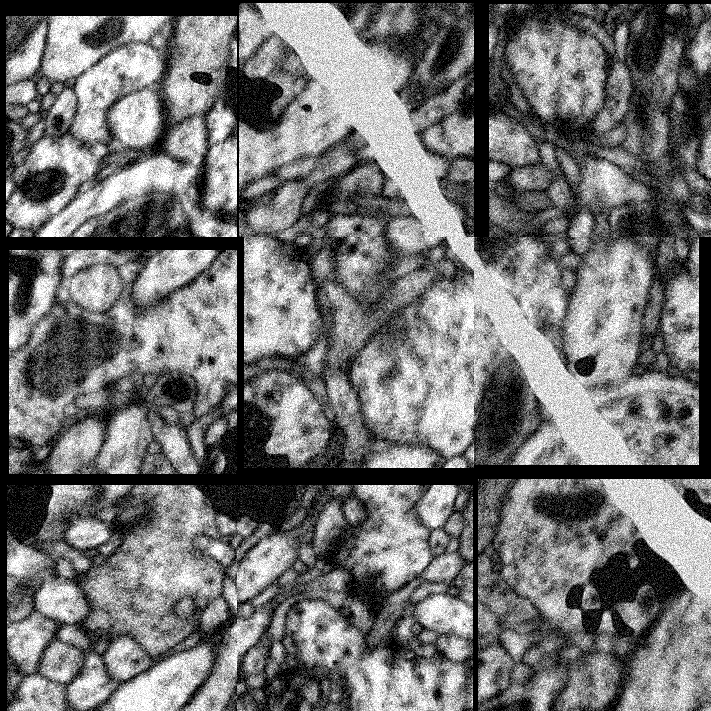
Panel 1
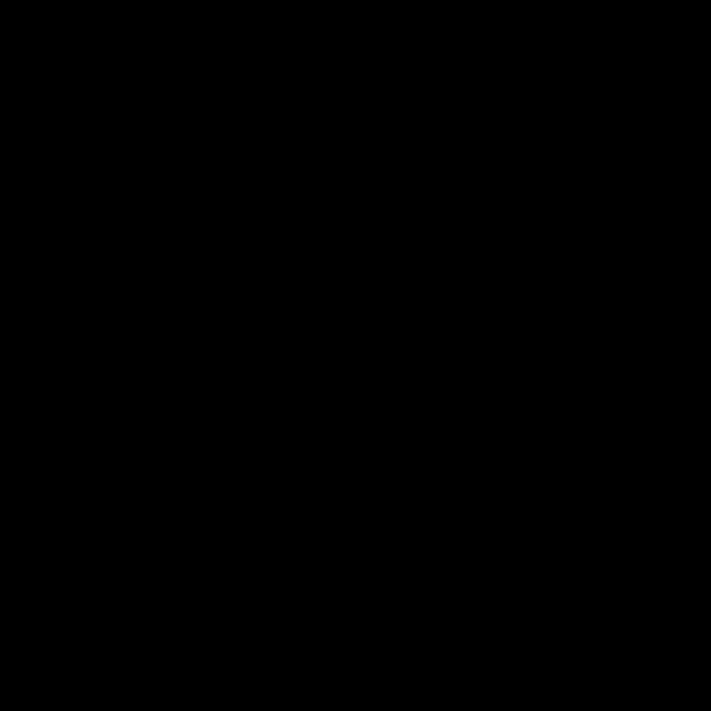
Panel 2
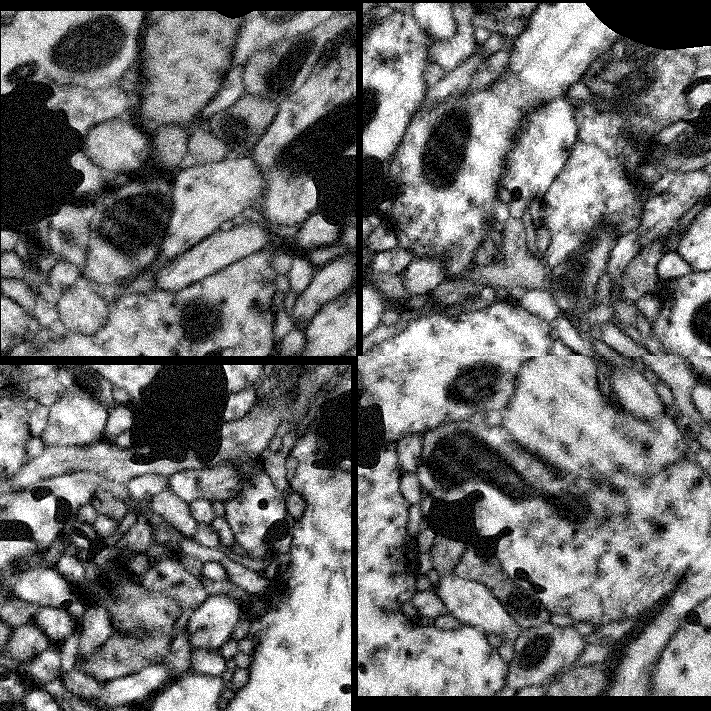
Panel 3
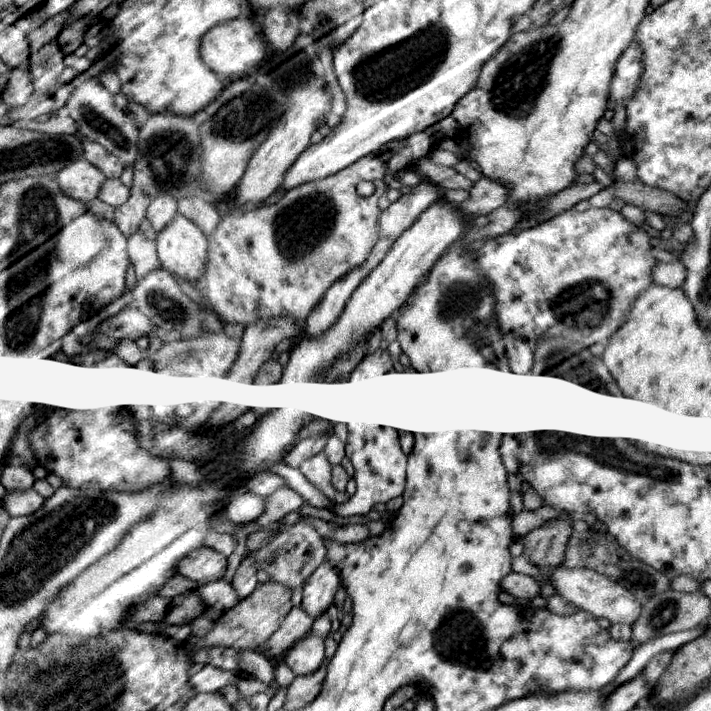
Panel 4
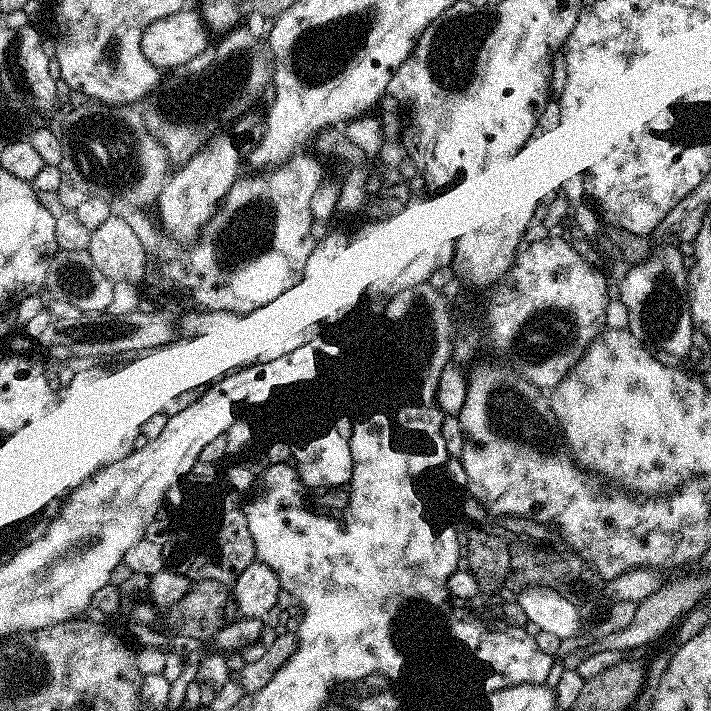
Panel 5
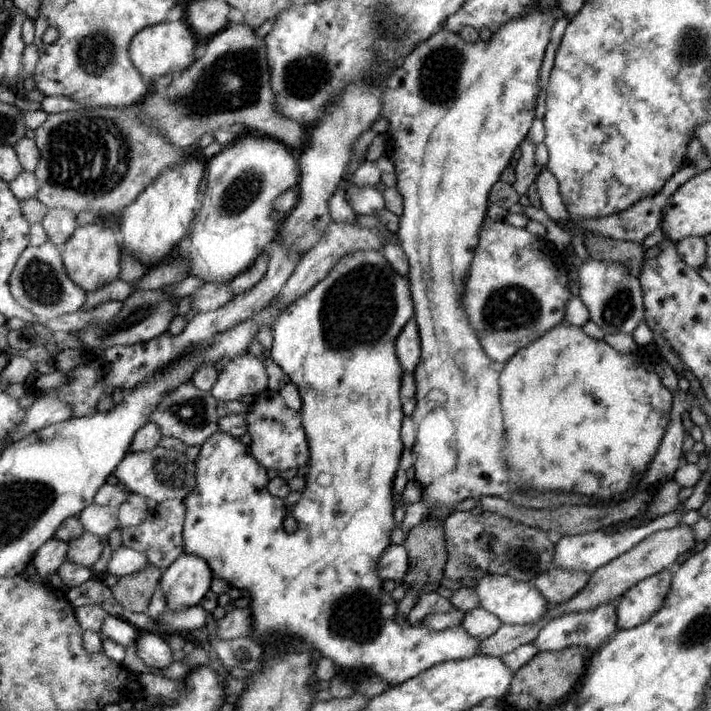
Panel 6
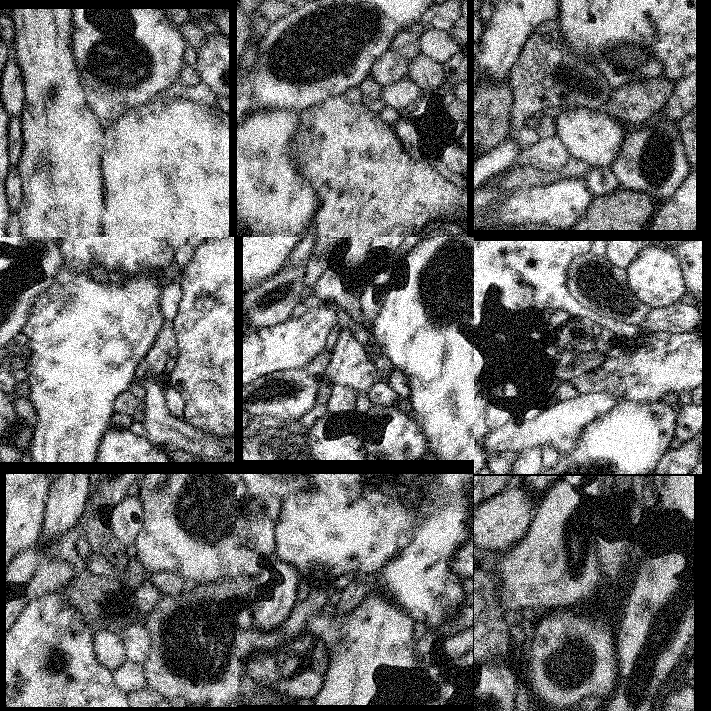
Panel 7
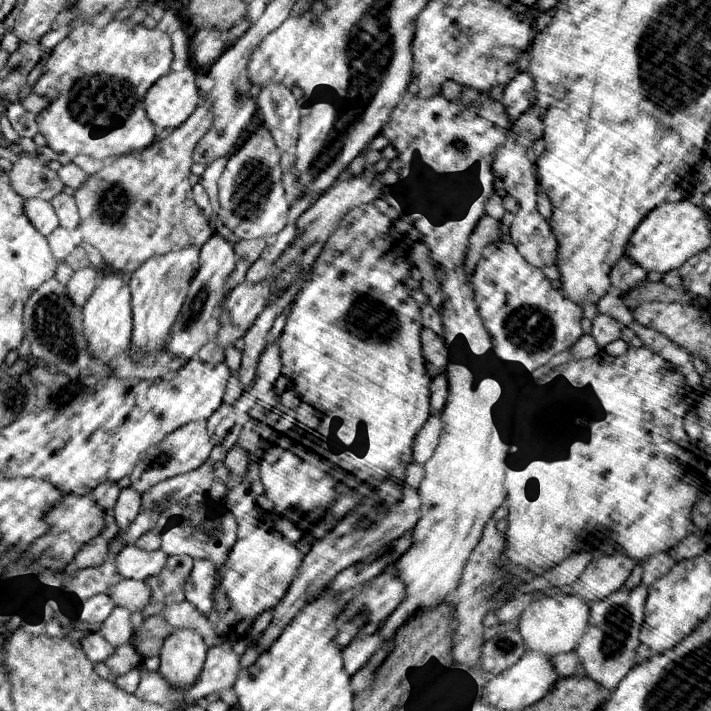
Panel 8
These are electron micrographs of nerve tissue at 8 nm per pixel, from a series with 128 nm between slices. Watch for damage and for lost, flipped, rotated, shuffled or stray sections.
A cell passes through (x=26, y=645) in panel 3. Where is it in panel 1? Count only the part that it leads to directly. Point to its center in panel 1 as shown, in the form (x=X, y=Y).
(x=27, y=639)

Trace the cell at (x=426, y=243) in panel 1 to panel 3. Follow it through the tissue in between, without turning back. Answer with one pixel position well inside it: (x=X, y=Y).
(x=342, y=324)

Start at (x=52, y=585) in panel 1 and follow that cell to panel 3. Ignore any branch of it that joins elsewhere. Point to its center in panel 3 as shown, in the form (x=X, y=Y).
(x=57, y=624)

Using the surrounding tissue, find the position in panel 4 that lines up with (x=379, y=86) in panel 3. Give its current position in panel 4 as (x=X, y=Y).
(x=451, y=31)

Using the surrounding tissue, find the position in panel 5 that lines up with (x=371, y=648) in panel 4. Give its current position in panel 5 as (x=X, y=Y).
(x=328, y=642)

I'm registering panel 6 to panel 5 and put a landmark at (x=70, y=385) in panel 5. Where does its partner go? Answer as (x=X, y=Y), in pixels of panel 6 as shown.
(x=53, y=399)

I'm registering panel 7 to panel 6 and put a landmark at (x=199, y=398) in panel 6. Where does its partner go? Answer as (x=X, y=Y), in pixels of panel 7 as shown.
(x=302, y=385)

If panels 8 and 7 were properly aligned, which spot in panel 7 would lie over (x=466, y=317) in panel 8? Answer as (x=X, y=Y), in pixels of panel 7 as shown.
(x=52, y=45)

